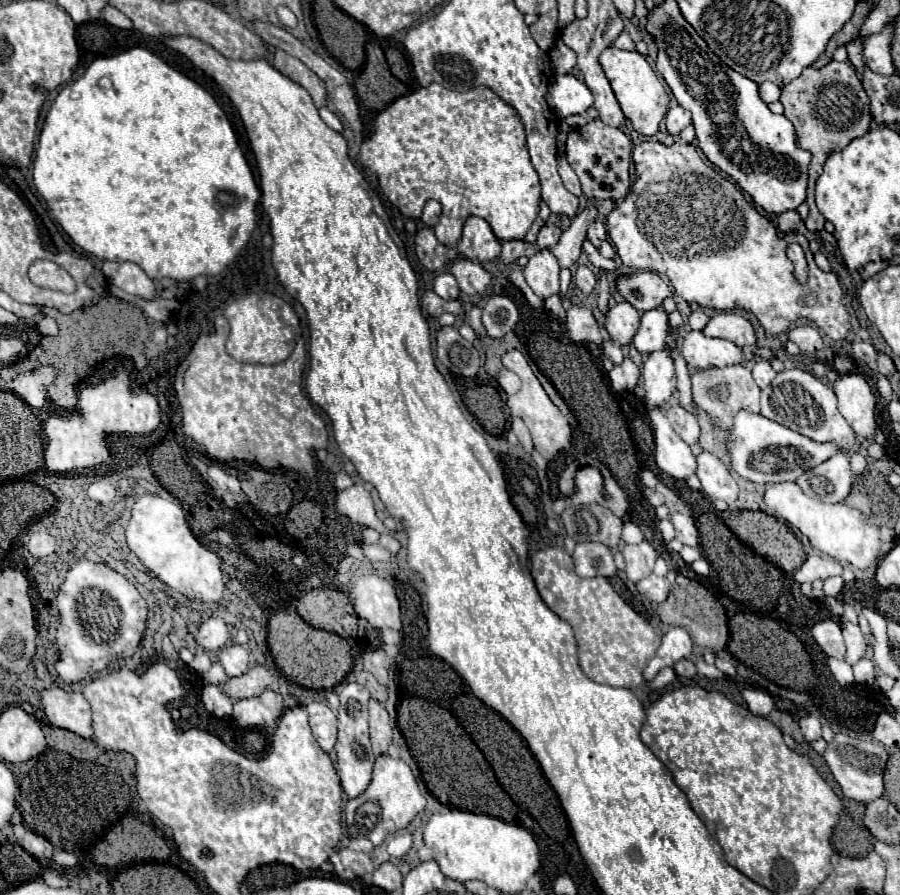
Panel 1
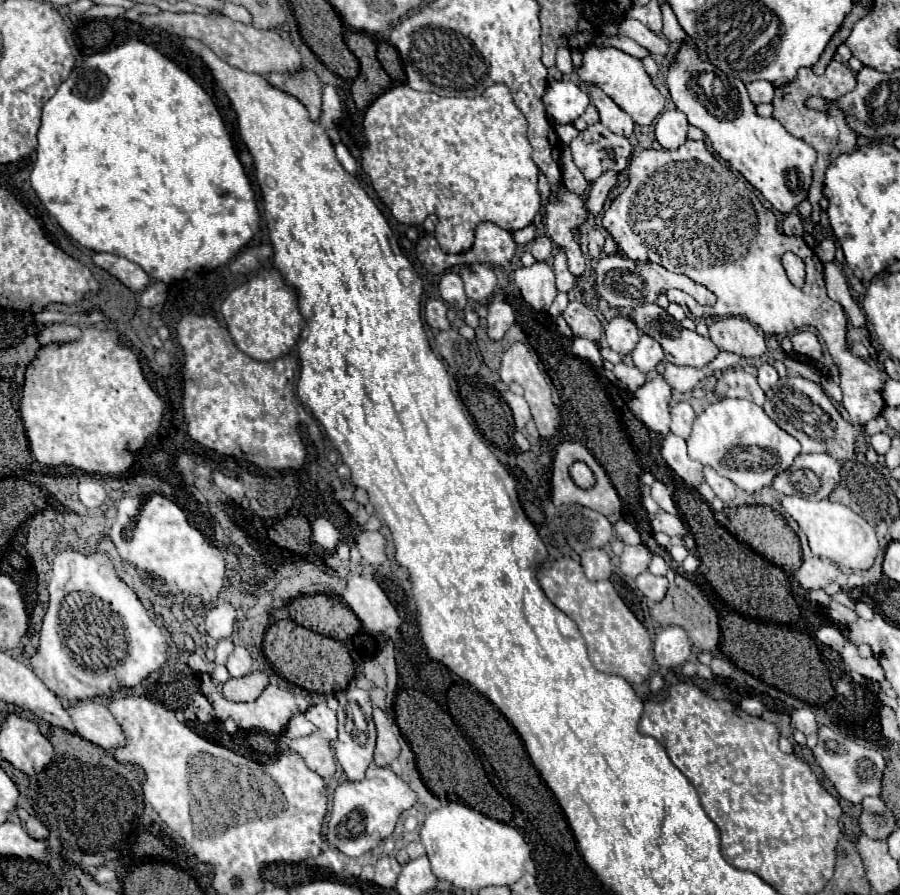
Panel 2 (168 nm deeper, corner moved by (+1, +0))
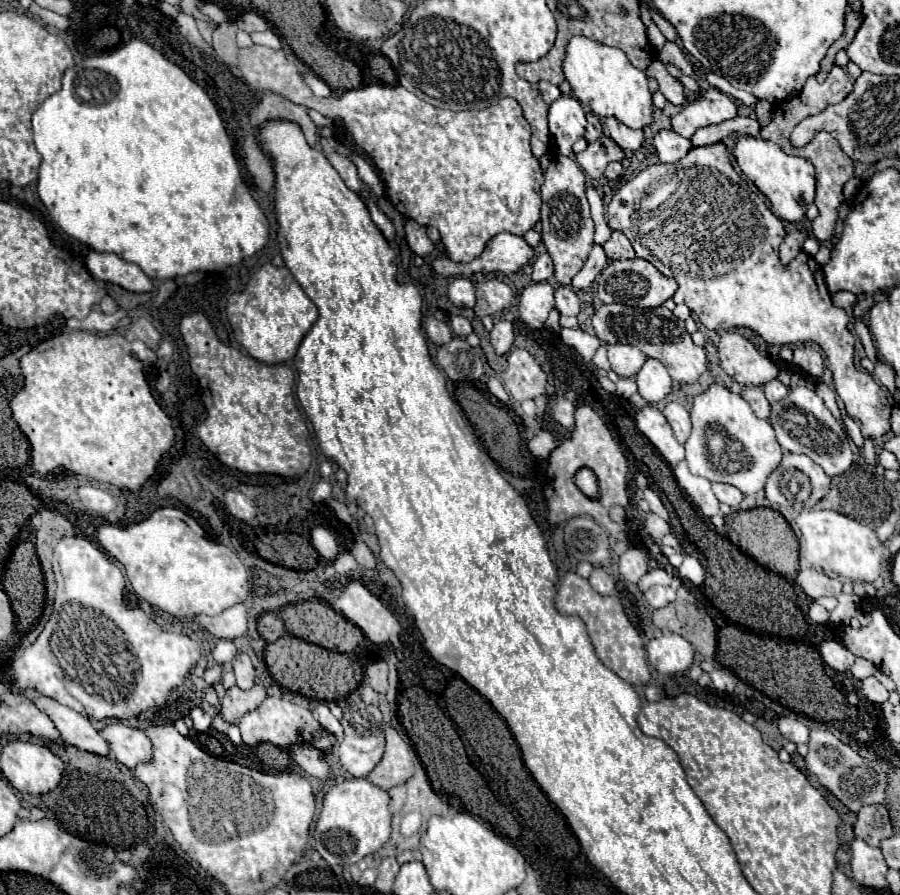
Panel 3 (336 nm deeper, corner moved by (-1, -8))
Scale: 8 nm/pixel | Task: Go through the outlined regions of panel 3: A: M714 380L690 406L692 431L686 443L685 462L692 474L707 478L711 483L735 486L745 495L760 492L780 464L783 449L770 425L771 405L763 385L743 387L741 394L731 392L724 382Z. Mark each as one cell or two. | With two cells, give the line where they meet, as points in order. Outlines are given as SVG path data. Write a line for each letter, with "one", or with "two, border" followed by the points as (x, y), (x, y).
A: two, border (741, 394), (741, 397), (758, 417), (768, 420)

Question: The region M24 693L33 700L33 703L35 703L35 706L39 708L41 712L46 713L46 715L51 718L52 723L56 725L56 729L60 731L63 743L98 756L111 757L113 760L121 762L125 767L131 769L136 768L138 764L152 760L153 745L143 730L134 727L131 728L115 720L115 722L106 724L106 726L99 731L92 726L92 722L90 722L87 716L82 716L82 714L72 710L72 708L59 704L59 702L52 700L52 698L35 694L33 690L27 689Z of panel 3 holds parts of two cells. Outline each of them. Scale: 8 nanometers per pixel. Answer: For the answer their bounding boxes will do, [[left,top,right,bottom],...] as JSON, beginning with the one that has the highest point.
[[24,689,109,757],[99,720,153,769]]

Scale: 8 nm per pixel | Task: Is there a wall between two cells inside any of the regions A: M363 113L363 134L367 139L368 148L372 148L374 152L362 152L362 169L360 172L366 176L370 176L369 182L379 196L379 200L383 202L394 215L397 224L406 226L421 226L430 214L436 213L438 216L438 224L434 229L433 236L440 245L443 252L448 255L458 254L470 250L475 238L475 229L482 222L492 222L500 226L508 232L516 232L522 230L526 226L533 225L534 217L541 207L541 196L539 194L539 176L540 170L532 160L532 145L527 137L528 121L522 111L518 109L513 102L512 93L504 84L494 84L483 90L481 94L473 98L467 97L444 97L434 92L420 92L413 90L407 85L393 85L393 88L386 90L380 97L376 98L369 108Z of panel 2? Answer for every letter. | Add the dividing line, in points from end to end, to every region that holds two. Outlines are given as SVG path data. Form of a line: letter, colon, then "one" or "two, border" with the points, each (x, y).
A: one

